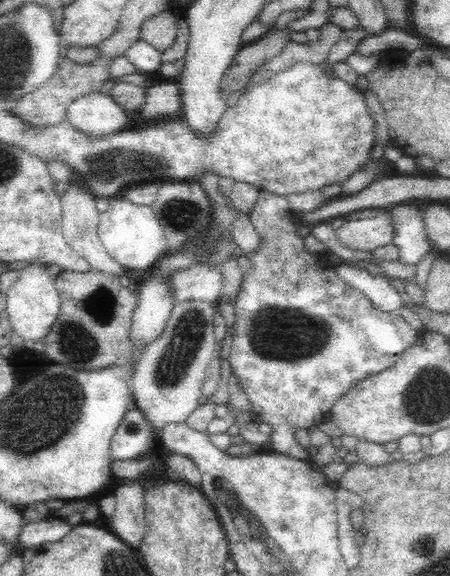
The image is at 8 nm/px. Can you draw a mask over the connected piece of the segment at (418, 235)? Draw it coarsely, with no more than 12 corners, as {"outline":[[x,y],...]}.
{"outline":[[401,202],[389,212],[399,262],[417,266],[434,251],[422,210]]}

